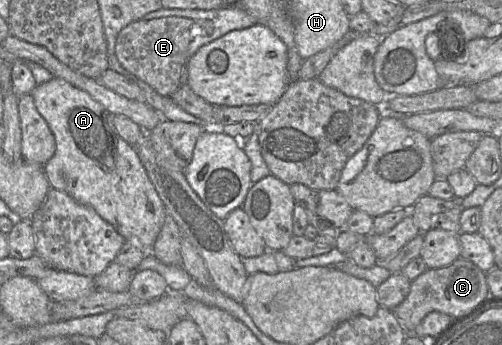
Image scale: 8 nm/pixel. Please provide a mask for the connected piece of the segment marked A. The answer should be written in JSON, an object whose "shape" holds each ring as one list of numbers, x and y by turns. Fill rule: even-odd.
{"shape":[[53,77,30,93,56,142,53,157,43,165,50,186,94,209,125,239,152,253,167,211,136,149,115,131,110,114,87,92]]}

